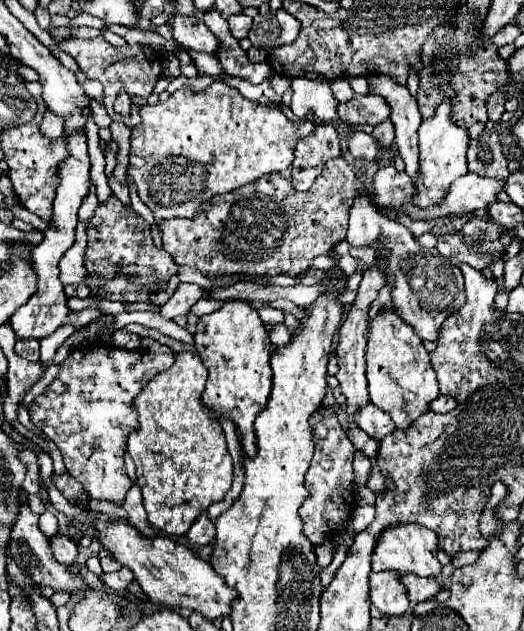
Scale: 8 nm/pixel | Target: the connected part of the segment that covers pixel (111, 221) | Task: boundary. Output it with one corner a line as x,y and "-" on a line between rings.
109,197
105,205
97,207
93,219
87,223
87,237
85,267
89,273
99,273
103,277
113,277
117,271
139,275
137,283
153,293
159,291
155,287
157,281
167,281
179,269
169,253
155,249
149,233
149,223
145,223
133,209
127,209
115,197

